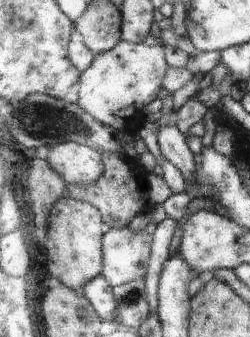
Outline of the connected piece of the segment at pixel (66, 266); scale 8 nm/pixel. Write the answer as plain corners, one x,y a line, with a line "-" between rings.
66,195
52,211
50,232
50,273
72,289
82,289
103,273
103,239
111,230
100,208
88,201
78,201

